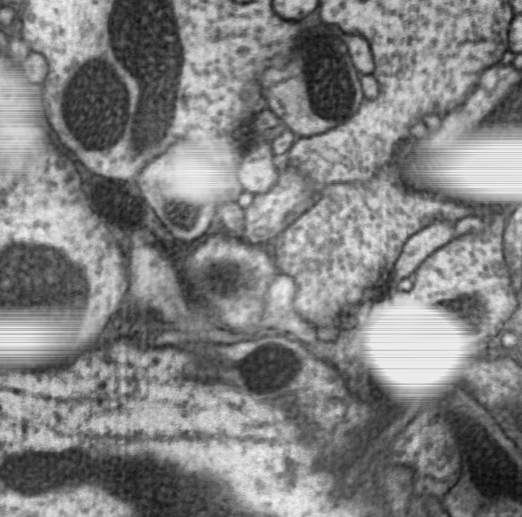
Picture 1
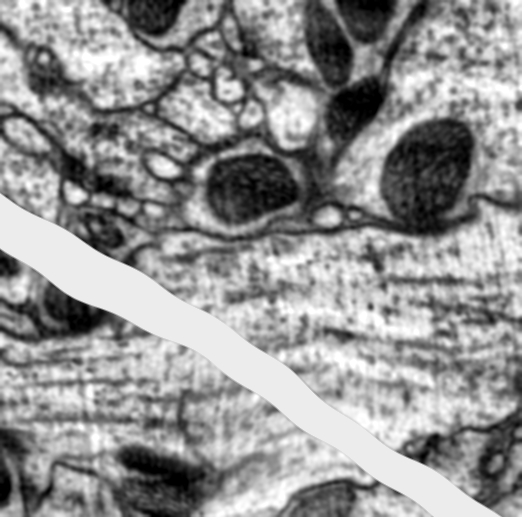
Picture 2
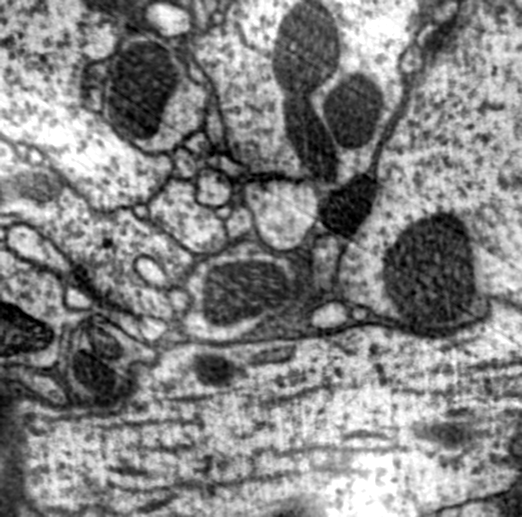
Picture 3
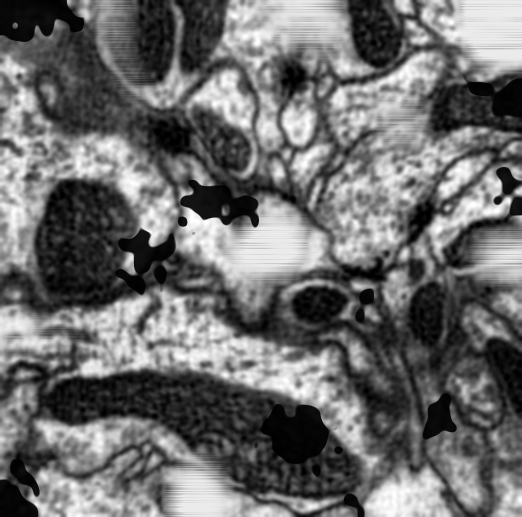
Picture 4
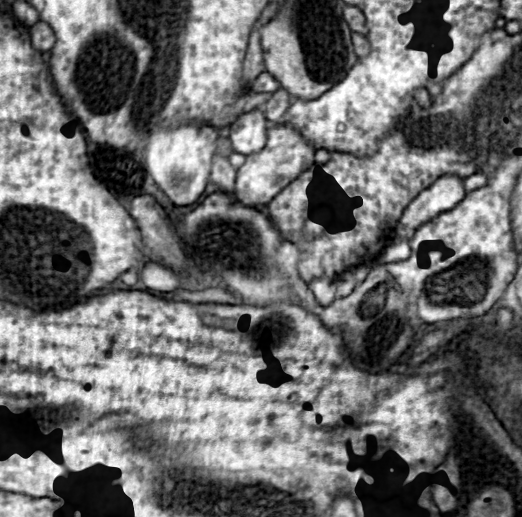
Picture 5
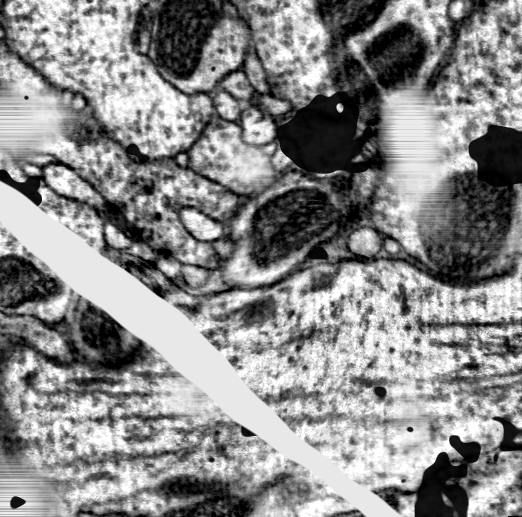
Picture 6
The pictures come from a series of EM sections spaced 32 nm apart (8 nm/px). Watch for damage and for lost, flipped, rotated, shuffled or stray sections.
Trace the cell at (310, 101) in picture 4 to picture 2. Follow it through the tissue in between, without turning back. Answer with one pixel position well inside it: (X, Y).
(228, 89)

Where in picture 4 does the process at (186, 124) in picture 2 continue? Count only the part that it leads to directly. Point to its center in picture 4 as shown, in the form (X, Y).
(305, 165)

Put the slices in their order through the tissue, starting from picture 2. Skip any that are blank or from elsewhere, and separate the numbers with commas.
2, 6, 3, 5, 1, 4

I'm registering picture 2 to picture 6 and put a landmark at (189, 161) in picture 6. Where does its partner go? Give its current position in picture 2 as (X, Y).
(157, 109)

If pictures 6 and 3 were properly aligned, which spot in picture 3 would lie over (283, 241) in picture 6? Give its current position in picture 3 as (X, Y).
(235, 308)

